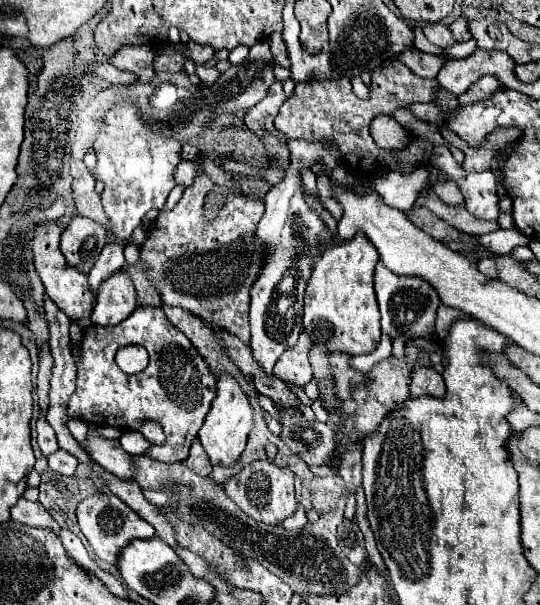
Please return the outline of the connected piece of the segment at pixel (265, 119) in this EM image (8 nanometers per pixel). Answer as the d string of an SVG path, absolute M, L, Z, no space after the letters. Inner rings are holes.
M273 82L271 84L271 88L267 90L267 96L259 102L259 104L255 104L255 108L251 108L247 114L245 114L245 126L251 130L251 132L255 132L257 136L267 136L267 132L269 134L273 134L281 144L285 144L287 142L287 138L283 136L283 134L279 134L277 130L273 130L273 120L275 120L275 116L279 114L279 108L281 108L281 104L287 100L287 96L285 96L285 92L283 92L283 88L281 88L281 82Z

